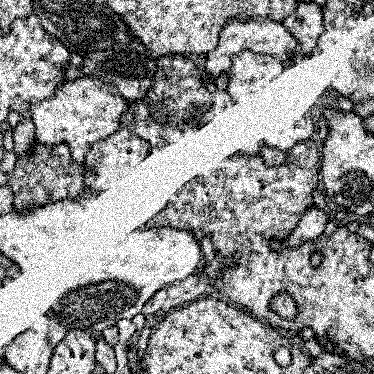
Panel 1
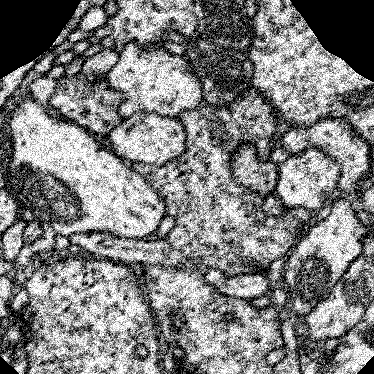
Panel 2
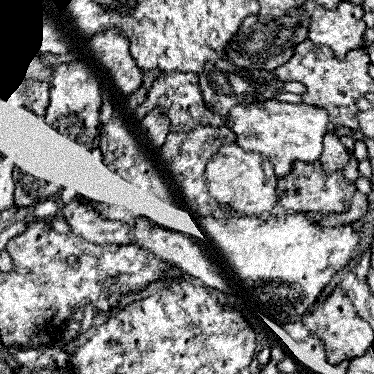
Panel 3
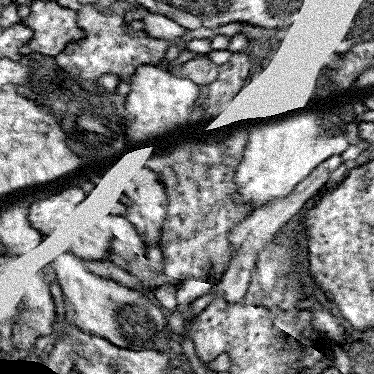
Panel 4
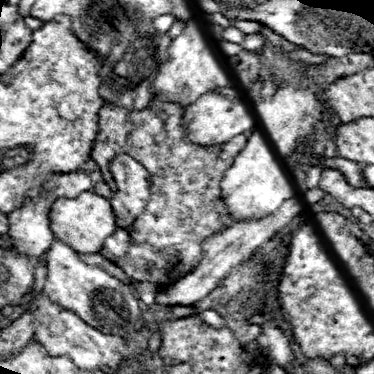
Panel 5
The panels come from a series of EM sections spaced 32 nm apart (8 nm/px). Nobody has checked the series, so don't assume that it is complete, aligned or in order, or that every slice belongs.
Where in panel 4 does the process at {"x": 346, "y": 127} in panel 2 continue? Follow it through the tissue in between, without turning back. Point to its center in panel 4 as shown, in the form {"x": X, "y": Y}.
{"x": 12, "y": 228}

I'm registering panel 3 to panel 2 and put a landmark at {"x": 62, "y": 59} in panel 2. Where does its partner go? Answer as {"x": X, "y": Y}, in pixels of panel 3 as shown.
{"x": 366, "y": 170}

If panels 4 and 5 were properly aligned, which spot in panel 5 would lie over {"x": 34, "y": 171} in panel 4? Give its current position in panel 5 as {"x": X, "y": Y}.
{"x": 59, "y": 104}

